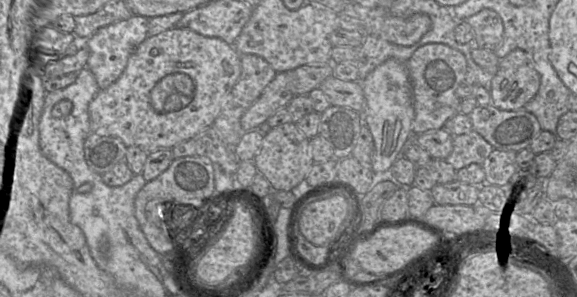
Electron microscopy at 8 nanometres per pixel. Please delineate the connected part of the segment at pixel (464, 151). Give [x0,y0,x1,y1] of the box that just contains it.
[445,131,494,171]

